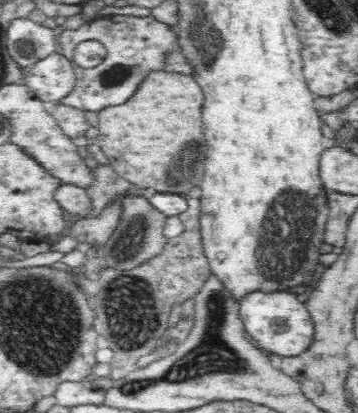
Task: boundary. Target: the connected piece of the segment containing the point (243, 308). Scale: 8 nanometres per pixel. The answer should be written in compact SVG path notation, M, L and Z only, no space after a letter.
M281 291L277 294L252 293L245 296L239 306L244 329L253 337L254 345L275 356L277 354L283 357L302 355L313 342L313 322L305 304L300 304L291 291Z

